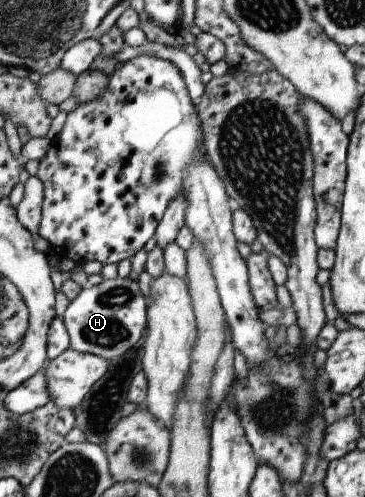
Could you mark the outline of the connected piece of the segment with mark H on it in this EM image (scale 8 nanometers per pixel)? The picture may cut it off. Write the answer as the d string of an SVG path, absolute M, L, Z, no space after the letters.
M128 277L103 279L91 288L82 289L77 297L69 302L61 319L72 349L109 361L134 350L134 344L144 335L145 297L140 293L137 281Z

